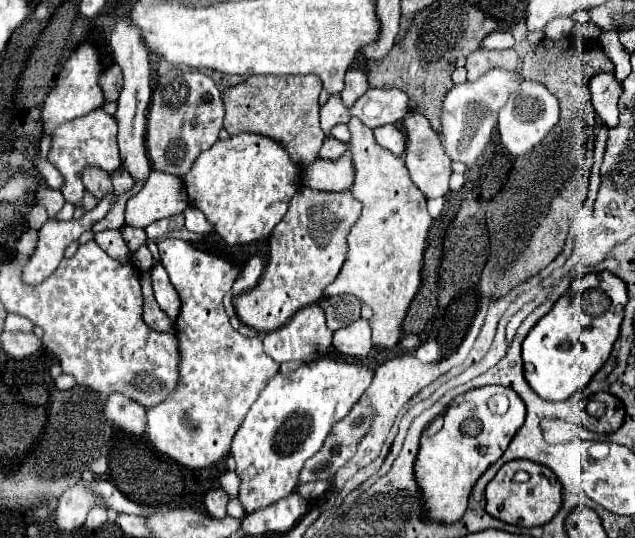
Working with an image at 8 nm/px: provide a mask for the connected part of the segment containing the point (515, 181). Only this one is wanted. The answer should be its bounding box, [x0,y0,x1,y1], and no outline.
[479,39,615,299]

